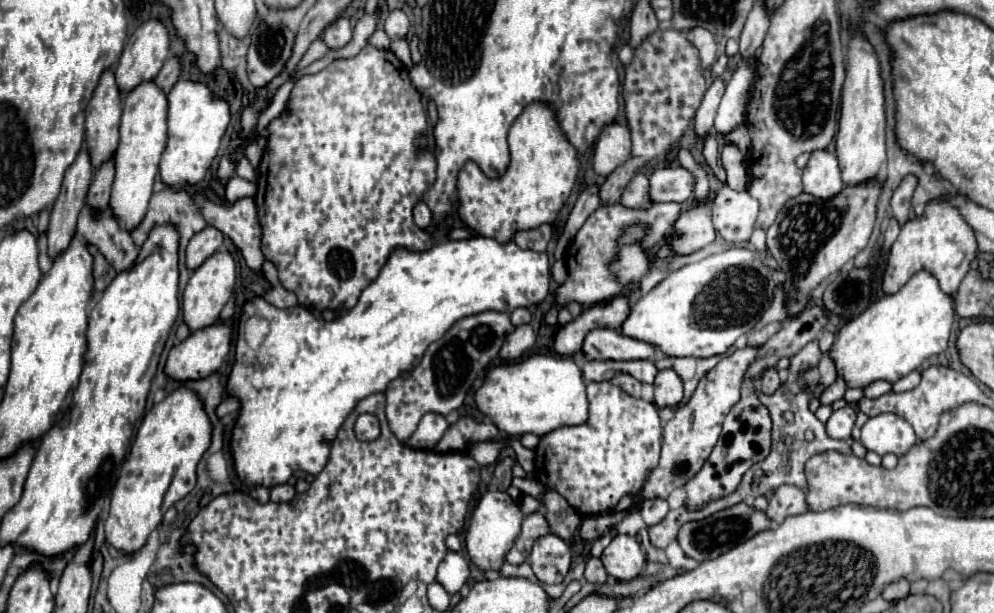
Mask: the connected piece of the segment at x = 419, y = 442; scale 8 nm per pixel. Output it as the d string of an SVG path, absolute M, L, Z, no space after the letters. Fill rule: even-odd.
M428 412L422 416L416 432L410 436L408 446L420 448L420 450L432 450L440 442L440 436L444 436L444 432L448 428L450 428L450 424L448 424L446 416Z

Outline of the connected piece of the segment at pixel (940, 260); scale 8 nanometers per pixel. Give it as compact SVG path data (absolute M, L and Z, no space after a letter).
M938 196L926 204L926 210L922 216L916 216L914 220L908 220L900 236L890 248L890 256L886 260L886 270L882 276L882 290L886 294L898 292L918 270L932 272L940 288L948 294L954 294L962 282L962 278L970 270L970 262L976 258L978 244L974 230L968 226L960 210L954 206L954 196Z

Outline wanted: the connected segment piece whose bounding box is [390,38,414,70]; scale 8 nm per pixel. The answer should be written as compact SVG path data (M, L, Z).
M406 38L394 40L390 44L390 50L402 62L402 65L410 70L414 64L411 59L409 42Z

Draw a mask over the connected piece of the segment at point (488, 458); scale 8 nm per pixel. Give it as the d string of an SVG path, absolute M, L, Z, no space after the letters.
M480 442L480 444L472 444L472 448L468 448L468 454L480 464L492 464L494 460L498 460L498 454L502 450L500 442Z

